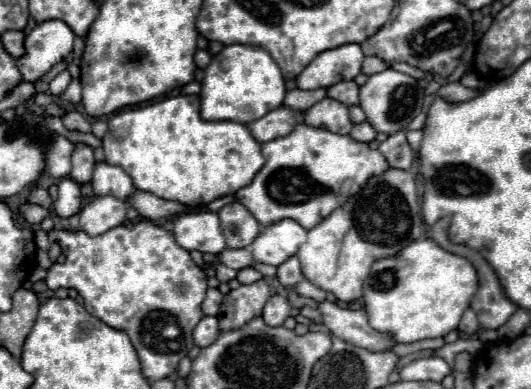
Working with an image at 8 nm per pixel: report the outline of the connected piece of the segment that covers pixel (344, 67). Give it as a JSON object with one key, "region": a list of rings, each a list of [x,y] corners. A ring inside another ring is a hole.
{"region":[[[344,44],[332,50],[322,52],[308,64],[302,74],[296,78],[298,88],[314,90],[314,88],[330,88],[342,80],[354,80],[362,70],[362,48],[360,44]]]}

